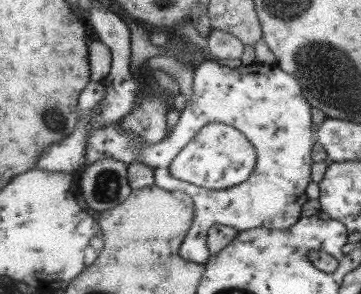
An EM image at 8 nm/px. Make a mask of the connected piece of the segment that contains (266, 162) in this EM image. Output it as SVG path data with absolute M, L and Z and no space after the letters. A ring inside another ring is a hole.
M217 60L200 62L194 69L193 76L193 97L188 102L184 111L179 116L177 124L168 137L160 142L147 145L140 137L132 138L122 127L121 122L111 122L105 127L98 127L89 132L85 146L85 166L90 166L96 160L115 158L128 166L131 162L139 160L149 166L154 173L154 184L156 187L166 191L180 191L188 194L194 204L194 221L190 230L180 246L179 256L204 265L209 259L207 246L207 232L214 224L225 224L232 226L239 232L243 230L268 227L269 229L286 230L302 216L302 208L309 201L306 190L311 178L312 147L314 146L314 126L311 117L311 104L304 98L299 82L291 74L284 72L276 64L263 65L257 60L254 64L230 68L217 63ZM211 122L222 122L233 126L246 136L254 145L257 159L254 170L248 181L226 189L210 190L172 177L169 171L169 164L174 157L196 136L196 133Z

